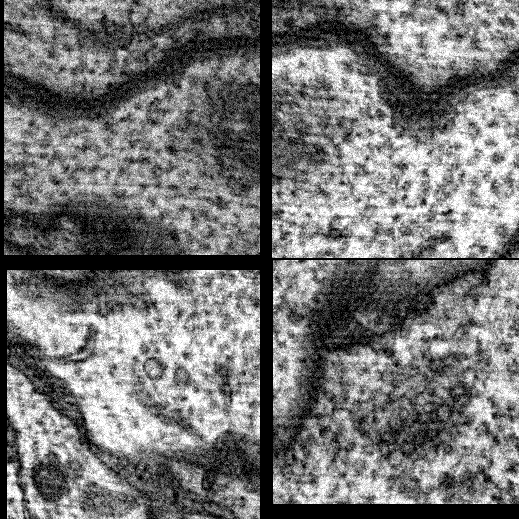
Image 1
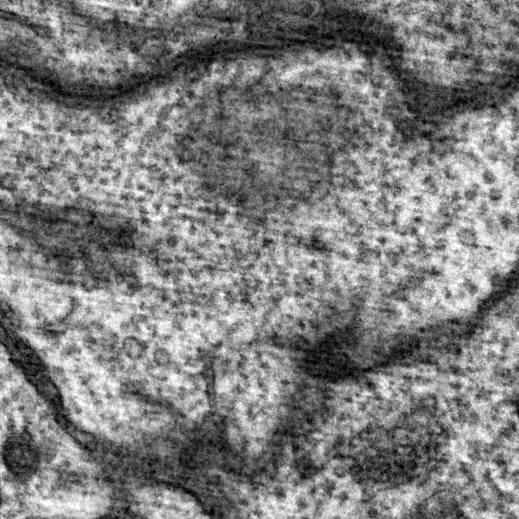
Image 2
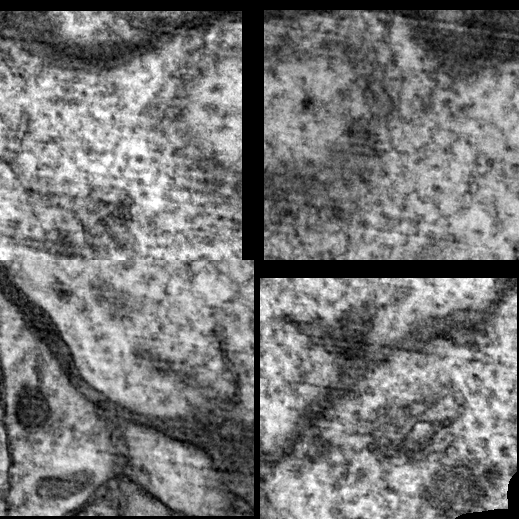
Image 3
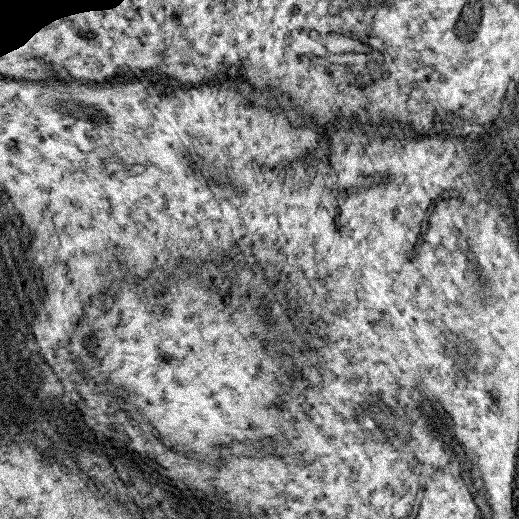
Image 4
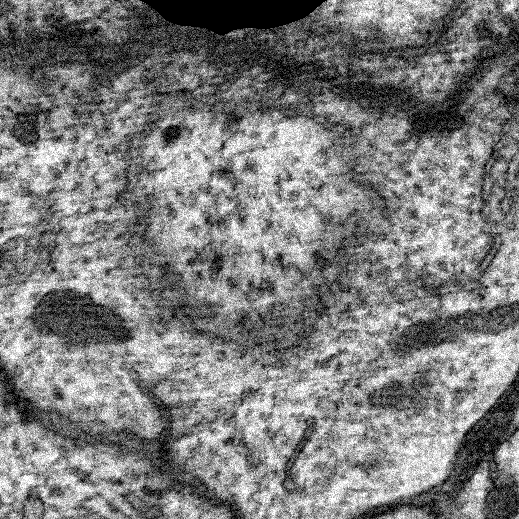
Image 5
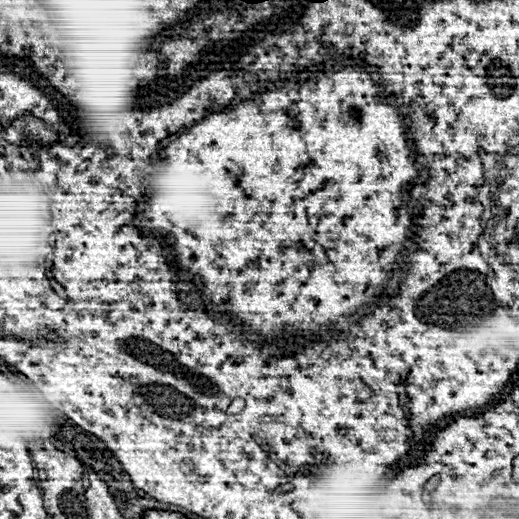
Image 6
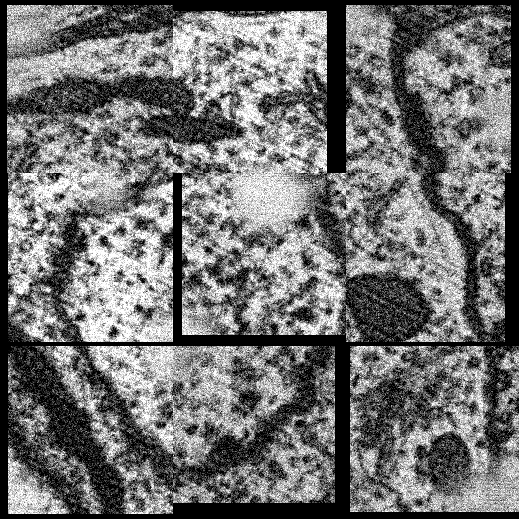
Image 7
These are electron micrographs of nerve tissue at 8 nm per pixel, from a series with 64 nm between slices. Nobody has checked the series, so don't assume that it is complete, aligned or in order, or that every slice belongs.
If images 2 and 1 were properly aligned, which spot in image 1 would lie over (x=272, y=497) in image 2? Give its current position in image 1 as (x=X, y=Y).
(x=306, y=485)

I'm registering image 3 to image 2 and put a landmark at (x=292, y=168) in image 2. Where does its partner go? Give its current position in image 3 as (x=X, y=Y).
(x=312, y=138)

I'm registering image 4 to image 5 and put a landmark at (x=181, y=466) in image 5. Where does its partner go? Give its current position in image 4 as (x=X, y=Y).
(x=352, y=121)

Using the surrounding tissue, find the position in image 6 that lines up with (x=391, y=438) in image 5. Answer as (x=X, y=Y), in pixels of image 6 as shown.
(x=176, y=446)

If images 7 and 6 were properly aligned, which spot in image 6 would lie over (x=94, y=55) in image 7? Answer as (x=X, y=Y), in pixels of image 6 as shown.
(x=60, y=388)

